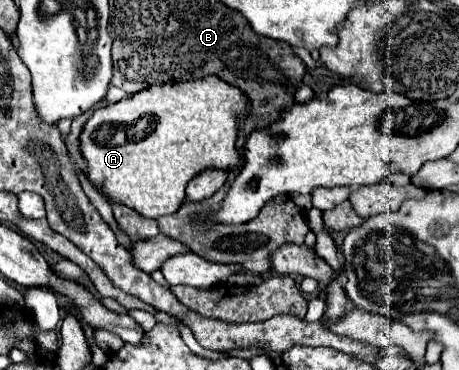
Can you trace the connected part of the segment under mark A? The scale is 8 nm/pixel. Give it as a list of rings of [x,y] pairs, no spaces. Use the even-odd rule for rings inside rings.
[[[202,77],[200,81],[166,81],[162,85],[150,85],[142,89],[140,93],[134,93],[132,97],[126,97],[118,103],[106,105],[96,109],[96,113],[84,123],[84,129],[80,133],[80,155],[86,161],[86,177],[92,183],[92,187],[104,195],[110,203],[116,205],[126,205],[132,211],[140,213],[142,217],[148,219],[158,219],[162,215],[172,215],[178,211],[178,207],[184,203],[184,189],[192,177],[196,177],[204,169],[224,169],[230,171],[232,167],[242,167],[244,157],[236,149],[236,133],[240,133],[240,113],[248,113],[248,101],[244,101],[244,93],[236,89],[234,85],[228,85],[226,81],[220,81],[218,77]]]

